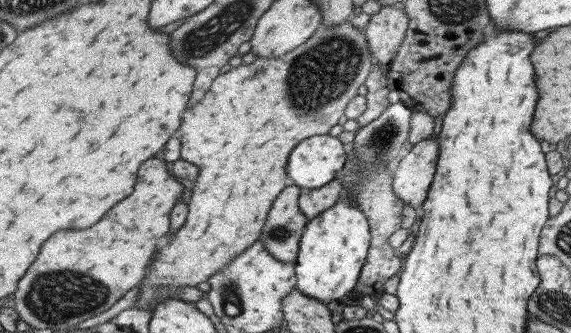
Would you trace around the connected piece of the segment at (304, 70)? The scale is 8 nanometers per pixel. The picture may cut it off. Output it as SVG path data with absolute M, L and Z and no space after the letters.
M345 20L336 26L319 26L317 31L315 31L303 45L292 49L289 53L281 57L269 59L268 57L259 56L252 63L247 63L247 65L240 64L237 67L232 67L226 73L220 73L211 82L211 89L205 92L205 97L203 97L195 107L191 107L189 111L185 111L183 123L181 123L181 129L179 129L179 131L181 131L181 159L185 159L185 161L189 161L189 163L193 163L195 167L201 169L201 171L199 171L199 179L195 181L197 187L193 189L193 197L189 199L188 217L185 219L184 226L175 232L175 236L169 241L169 245L167 245L167 247L161 247L161 251L157 253L157 261L153 263L149 277L147 277L147 281L141 285L141 298L137 300L137 304L135 304L133 308L149 307L153 311L154 307L158 306L165 298L180 299L175 293L169 293L169 295L162 296L161 298L157 298L155 295L157 295L157 291L161 288L195 288L202 282L208 282L214 273L217 273L222 267L225 267L225 264L235 259L237 255L241 255L241 253L245 252L245 249L249 249L255 241L260 239L274 201L277 199L279 193L281 193L281 189L286 188L285 183L288 181L288 175L285 167L287 167L287 157L290 156L293 147L308 137L327 135L330 129L339 123L339 119L345 115L348 103L354 97L357 97L359 87L364 84L367 75L371 73L371 65L373 64L374 59L372 58L370 45L364 34L364 30L353 26L350 20Z

